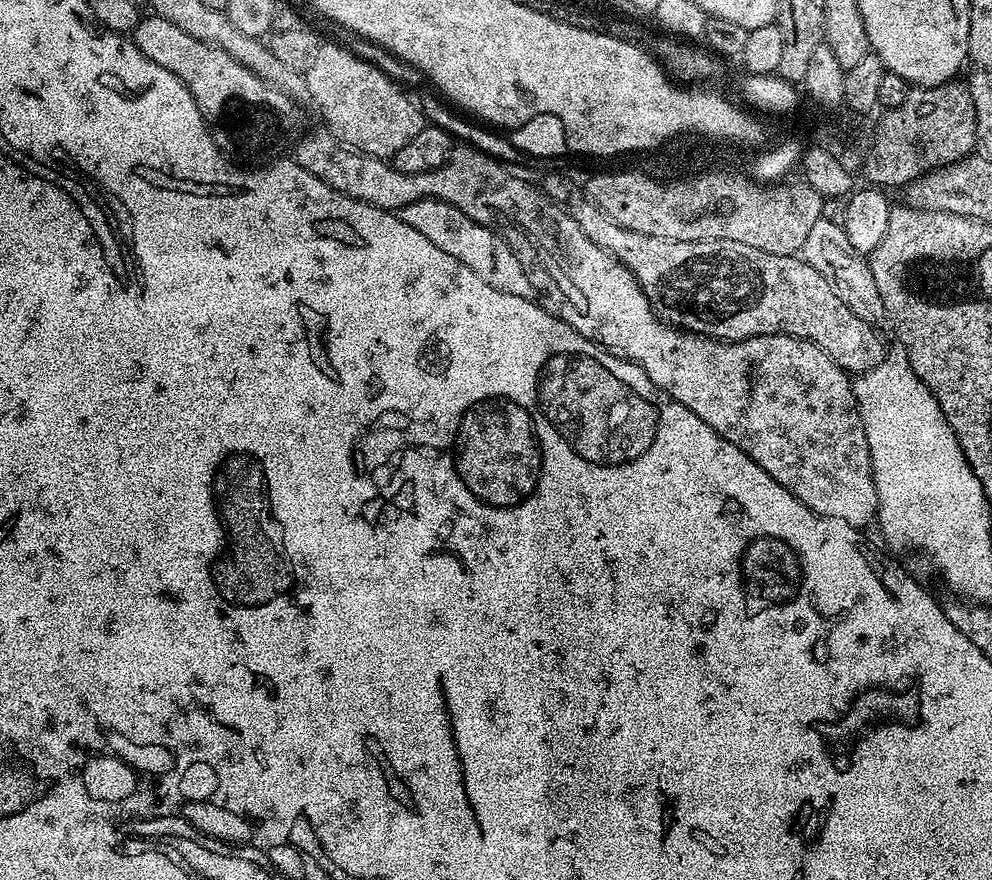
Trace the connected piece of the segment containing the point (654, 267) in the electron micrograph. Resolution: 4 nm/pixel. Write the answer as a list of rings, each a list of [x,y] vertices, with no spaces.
[[[563,171],[549,172],[543,177],[544,193],[557,204],[563,204],[568,213],[582,226],[586,235],[603,248],[609,256],[615,256],[626,265],[640,283],[650,306],[665,324],[685,332],[696,332],[714,340],[749,340],[755,336],[793,336],[817,344],[839,368],[849,374],[868,372],[886,355],[881,333],[858,318],[846,303],[831,289],[822,274],[808,265],[799,255],[783,256],[766,254],[766,250],[754,250],[743,242],[707,240],[706,242],[674,242],[650,238],[634,230],[618,226],[610,217],[589,200],[585,189],[564,180]]]

